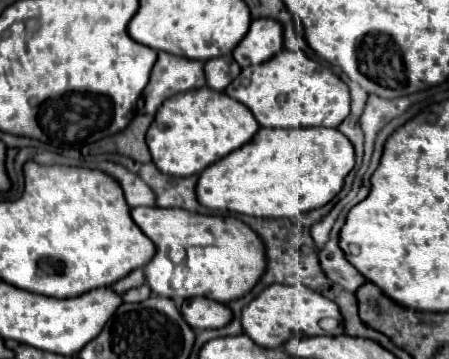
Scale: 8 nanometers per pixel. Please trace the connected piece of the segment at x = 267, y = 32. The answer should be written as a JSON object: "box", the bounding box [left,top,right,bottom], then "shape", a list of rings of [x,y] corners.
{"box":[232,18,282,68],"shape":[[[258,18],[252,20],[248,34],[232,50],[232,56],[242,68],[246,68],[266,62],[266,58],[278,54],[282,46],[282,26],[272,18]]]}

